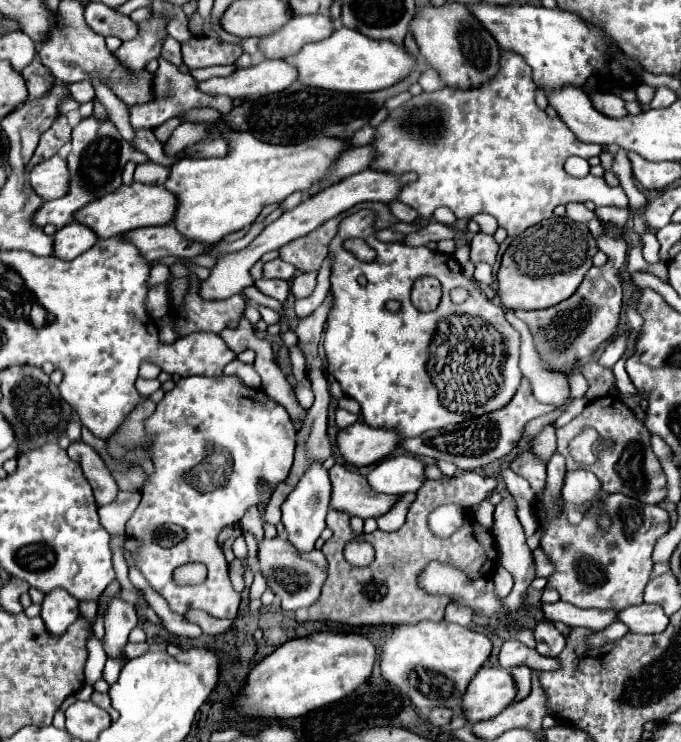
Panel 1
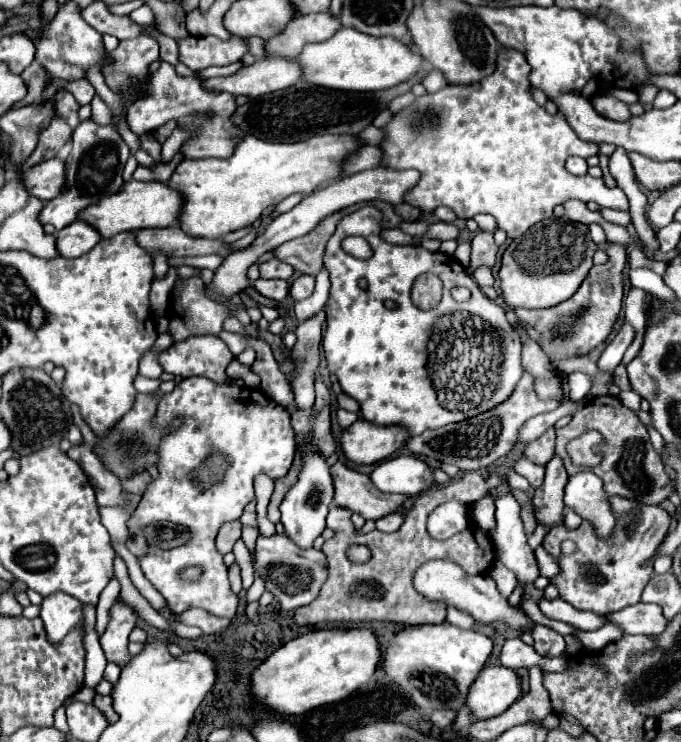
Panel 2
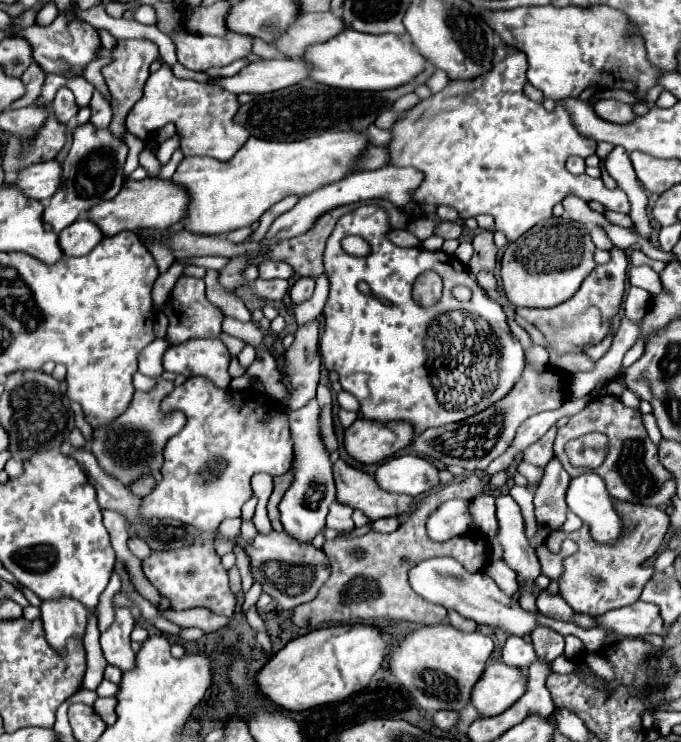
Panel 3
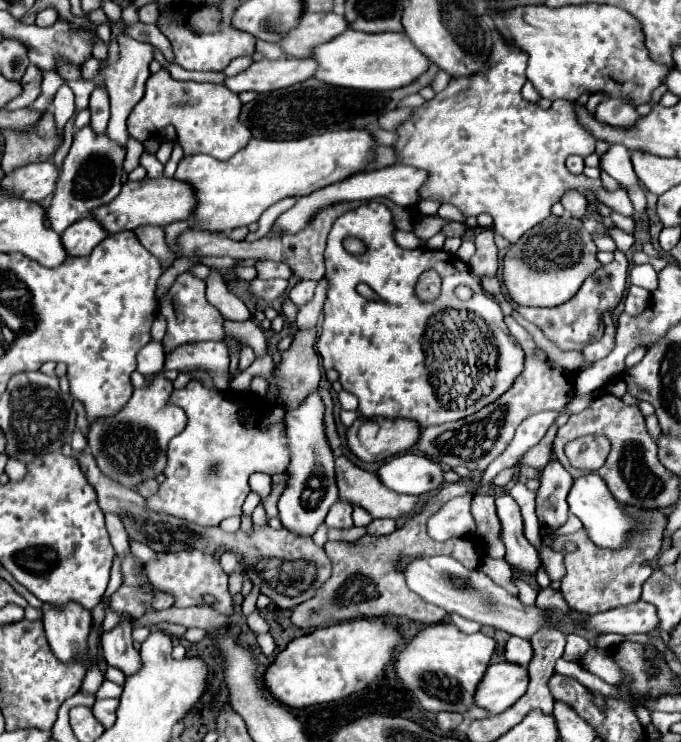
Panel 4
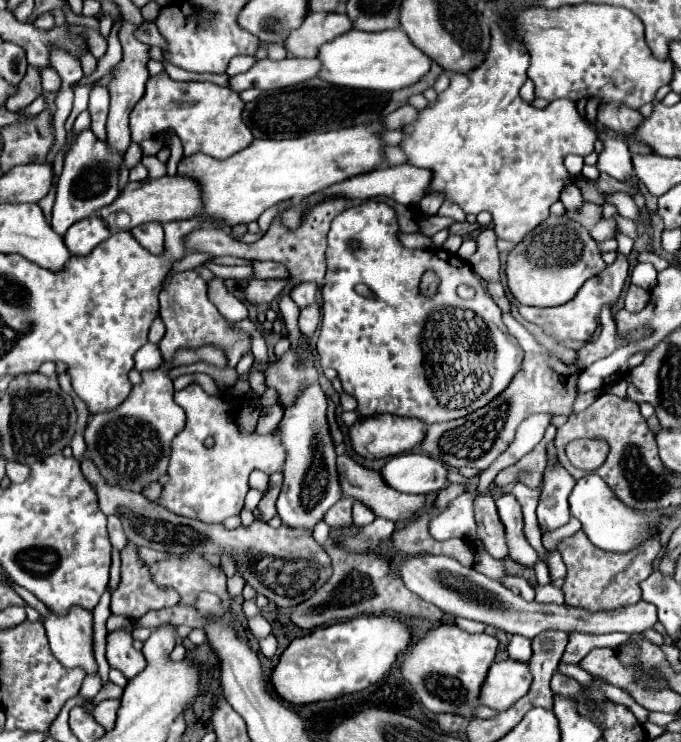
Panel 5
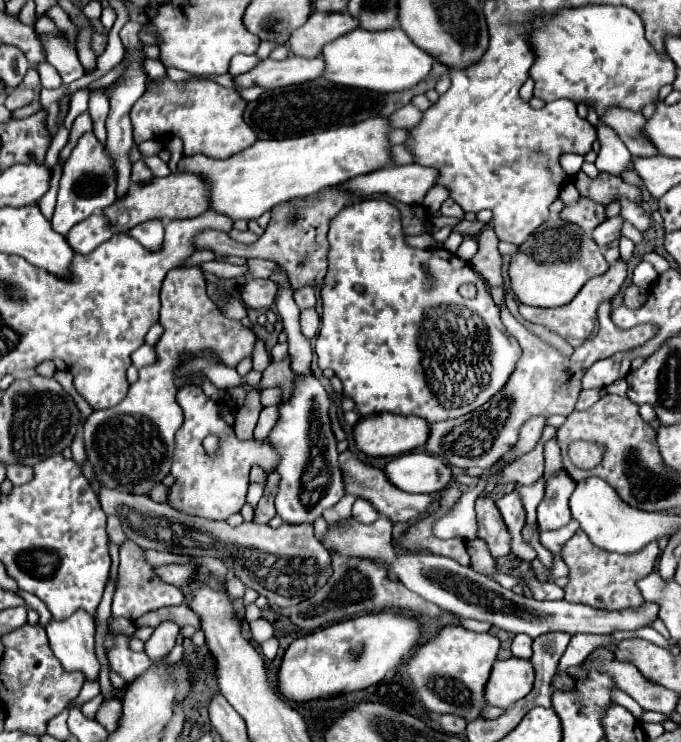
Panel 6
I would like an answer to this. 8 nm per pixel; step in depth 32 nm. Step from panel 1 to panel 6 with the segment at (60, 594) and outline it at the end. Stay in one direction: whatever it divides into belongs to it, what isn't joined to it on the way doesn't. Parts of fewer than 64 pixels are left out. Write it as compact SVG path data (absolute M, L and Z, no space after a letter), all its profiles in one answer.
M76 610L68 620L50 620L46 634L54 656L66 670L80 670L86 678L98 678L100 664L94 654L94 618Z

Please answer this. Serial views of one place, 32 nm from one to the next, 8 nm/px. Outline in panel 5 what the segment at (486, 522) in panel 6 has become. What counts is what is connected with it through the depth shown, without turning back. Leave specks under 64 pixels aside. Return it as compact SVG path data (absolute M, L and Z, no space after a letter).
M490 494L474 498L474 516L478 524L478 538L484 540L484 548L492 558L506 558L508 548L504 540L504 526L500 524L494 498Z

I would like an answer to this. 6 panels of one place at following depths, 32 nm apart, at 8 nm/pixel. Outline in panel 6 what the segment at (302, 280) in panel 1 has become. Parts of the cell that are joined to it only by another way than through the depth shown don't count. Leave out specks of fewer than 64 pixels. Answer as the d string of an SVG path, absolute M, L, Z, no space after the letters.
M304 286L304 288L294 290L294 300L296 300L296 304L298 304L300 310L312 308L312 306L316 304L316 292L314 292L314 286Z

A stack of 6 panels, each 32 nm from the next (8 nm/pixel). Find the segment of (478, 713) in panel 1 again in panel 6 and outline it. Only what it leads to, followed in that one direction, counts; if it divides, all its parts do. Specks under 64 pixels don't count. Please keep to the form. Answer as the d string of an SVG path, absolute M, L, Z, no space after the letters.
M516 658L498 660L492 666L486 684L484 692L486 704L506 710L532 690L532 682L534 670L530 660L516 660Z

